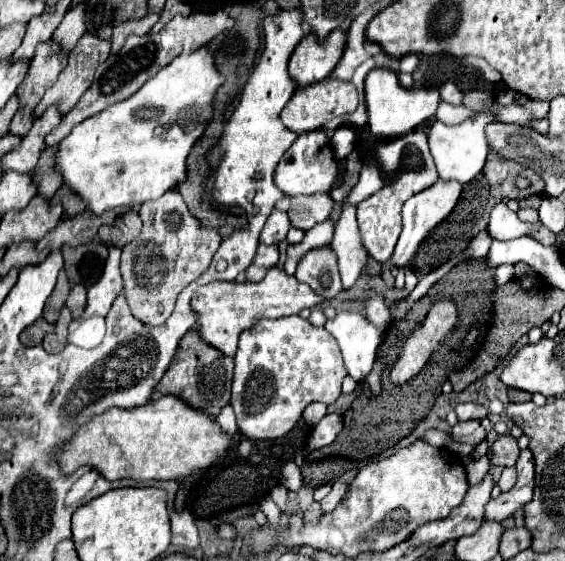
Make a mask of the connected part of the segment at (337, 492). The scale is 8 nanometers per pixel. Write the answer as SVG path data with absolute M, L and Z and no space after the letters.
M335 481L331 493L319 503L319 505L321 505L321 511L323 511L323 513L329 513L329 511L331 511L331 509L345 497L345 493L347 493L347 483L343 483L343 481Z

